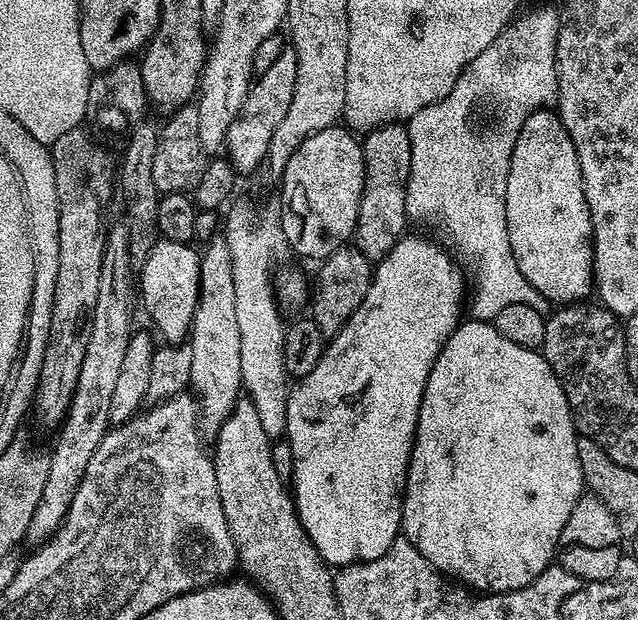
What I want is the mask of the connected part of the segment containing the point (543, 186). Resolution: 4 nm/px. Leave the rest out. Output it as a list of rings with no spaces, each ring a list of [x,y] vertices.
[[[544,109],[533,112],[528,119],[522,120],[519,125],[519,136],[515,142],[515,148],[511,150],[511,168],[507,178],[507,204],[505,205],[505,217],[507,218],[507,232],[509,233],[509,245],[513,249],[513,257],[517,261],[517,269],[525,276],[525,281],[537,289],[548,299],[552,305],[566,305],[568,303],[577,303],[588,298],[587,294],[593,291],[593,249],[591,248],[591,236],[593,228],[591,226],[591,214],[589,205],[585,201],[583,192],[583,182],[581,181],[581,169],[579,168],[579,158],[577,149],[565,129],[565,125],[559,120],[558,114],[554,110]]]

